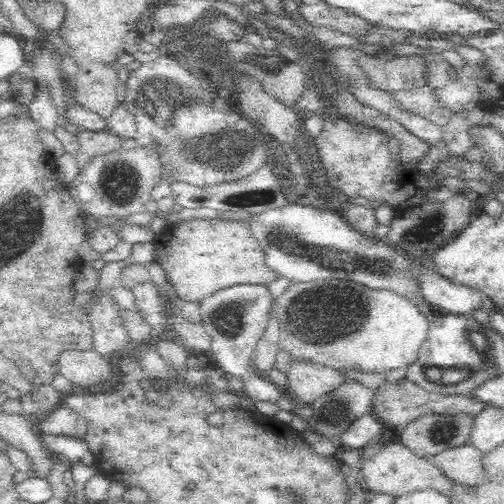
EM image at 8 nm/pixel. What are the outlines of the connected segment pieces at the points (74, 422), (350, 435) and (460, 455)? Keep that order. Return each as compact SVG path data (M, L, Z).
M59 405L51 413L42 418L42 422L37 431L85 442L89 431L89 424L77 412L70 410L64 405Z
M366 413L341 434L339 446L350 449L370 447L379 438L383 426L371 413Z
M469 443L458 448L446 449L433 456L430 461L442 470L442 474L446 474L458 484L478 486L486 480L482 468L482 454Z

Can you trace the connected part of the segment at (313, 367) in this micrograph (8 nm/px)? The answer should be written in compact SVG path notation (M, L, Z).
M296 363L289 368L285 392L298 406L311 405L321 396L342 388L348 383L358 383L340 371L318 363Z

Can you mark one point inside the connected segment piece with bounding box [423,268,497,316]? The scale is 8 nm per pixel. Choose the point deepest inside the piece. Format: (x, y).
(448, 298)

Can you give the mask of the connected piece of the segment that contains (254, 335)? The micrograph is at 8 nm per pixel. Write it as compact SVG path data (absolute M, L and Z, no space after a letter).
M269 283L229 286L201 300L200 320L205 332L212 337L211 362L219 372L238 376L241 370L249 370L252 352L266 334L275 304L276 296Z

